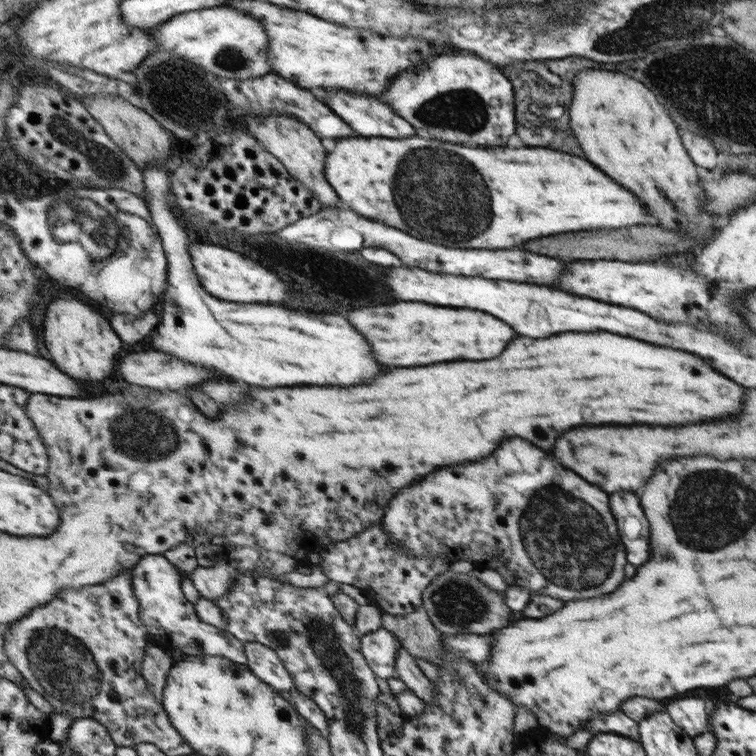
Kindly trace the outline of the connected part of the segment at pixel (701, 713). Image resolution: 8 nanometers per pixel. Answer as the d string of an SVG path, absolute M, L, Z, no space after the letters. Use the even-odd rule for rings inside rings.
M683 696L666 702L664 711L682 729L683 733L694 737L708 730L708 705L708 698L685 698Z

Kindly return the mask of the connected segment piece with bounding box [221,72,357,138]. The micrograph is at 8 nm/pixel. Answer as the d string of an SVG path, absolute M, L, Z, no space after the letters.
M275 72L261 76L261 78L249 78L249 80L221 78L221 87L223 87L223 93L227 95L231 107L237 110L241 116L287 113L298 117L301 121L307 120L307 124L311 124L311 128L315 128L315 132L319 132L319 138L357 136L341 116L337 116L329 106L325 106L321 100L317 100L309 90L303 90L303 87Z

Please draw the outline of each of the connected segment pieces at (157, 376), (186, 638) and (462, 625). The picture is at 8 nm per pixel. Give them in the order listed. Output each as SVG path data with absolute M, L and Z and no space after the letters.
M139 352L125 356L119 364L119 374L131 384L169 390L183 390L217 376L217 372L175 360L173 356L161 352Z
M150 554L145 555L136 564L133 570L133 588L137 593L137 599L141 603L141 619L147 625L147 633L151 633L151 640L156 645L161 645L169 652L180 652L181 655L201 656L223 656L234 662L248 664L246 654L246 644L239 640L239 637L233 636L226 628L222 629L199 618L196 604L189 601L182 589L183 578L185 574L181 572L165 555Z
M451 569L436 574L421 593L422 607L429 622L441 633L489 634L495 628L505 628L511 620L511 610L503 604L503 596L485 586L471 573L452 572Z

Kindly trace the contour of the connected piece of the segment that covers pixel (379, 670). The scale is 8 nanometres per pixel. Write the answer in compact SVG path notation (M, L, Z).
M379 627L377 630L359 636L361 641L361 652L366 663L371 666L375 676L387 680L394 676L395 663L399 654L399 640Z

